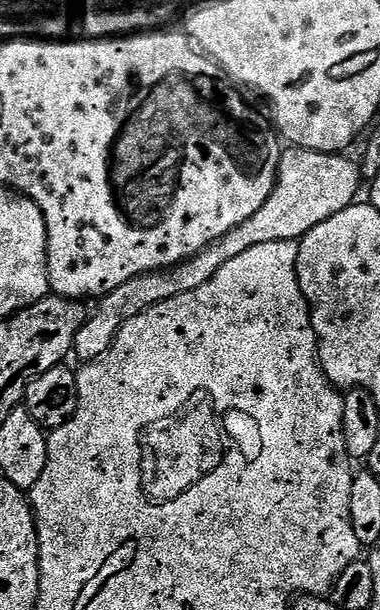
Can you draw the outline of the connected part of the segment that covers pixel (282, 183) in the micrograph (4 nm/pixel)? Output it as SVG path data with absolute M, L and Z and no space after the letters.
M286 146L281 152L281 164L277 174L277 184L267 197L263 209L249 217L231 233L227 233L187 261L175 267L166 267L164 271L148 271L139 277L131 277L131 281L119 285L111 293L96 300L97 307L88 312L85 324L73 342L72 354L81 358L82 364L94 363L103 353L113 348L115 337L131 317L139 317L147 308L159 305L171 297L179 297L191 289L199 289L199 285L207 285L227 261L239 257L239 253L247 253L255 245L267 245L267 241L301 240L307 232L315 229L327 217L335 217L335 213L343 213L352 203L358 202L363 184L363 172L356 162L352 163L345 153L327 151L308 151L302 147Z

